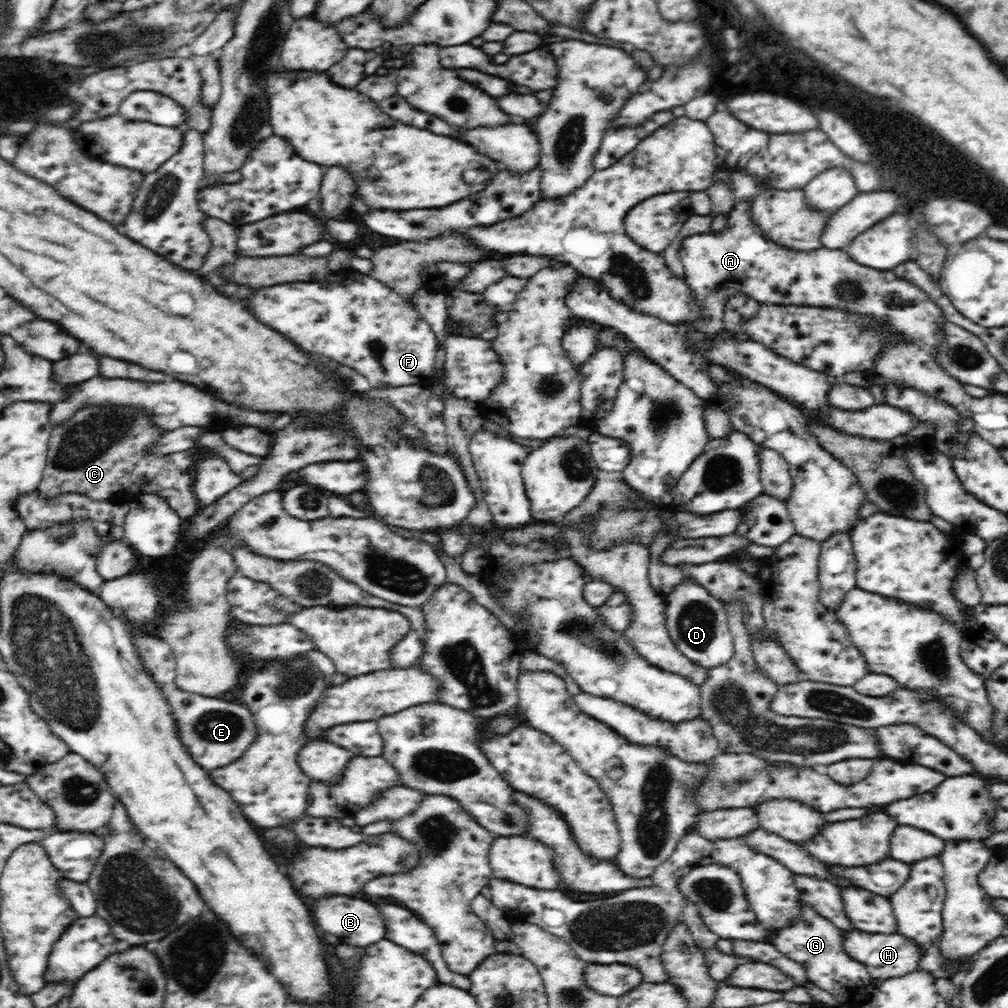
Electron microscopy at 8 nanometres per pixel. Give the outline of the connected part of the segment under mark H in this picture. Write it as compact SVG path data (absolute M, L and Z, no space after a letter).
M854 929L850 932L843 931L843 947L850 959L856 960L866 969L872 978L892 978L904 976L912 971L920 971L922 950L916 943L897 933L874 935Z

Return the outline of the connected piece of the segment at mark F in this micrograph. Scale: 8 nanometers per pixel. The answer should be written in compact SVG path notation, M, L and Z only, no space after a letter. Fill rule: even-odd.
M360 273L356 280L346 280L338 284L330 281L302 281L276 284L272 288L260 288L250 298L252 312L268 324L270 328L288 336L306 352L316 352L328 356L344 366L350 366L370 380L370 386L401 387L420 384L424 378L433 375L439 344L431 326L421 318L414 305L402 298L393 288L378 282L368 274Z

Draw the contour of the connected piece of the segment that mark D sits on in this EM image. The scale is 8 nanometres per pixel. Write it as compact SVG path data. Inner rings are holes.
M690 576L680 583L665 598L668 634L676 648L694 664L711 669L728 662L734 654L733 634L729 631L728 617L722 604L702 584Z

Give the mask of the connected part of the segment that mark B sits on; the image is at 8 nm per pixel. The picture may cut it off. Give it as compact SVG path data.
M332 896L320 898L314 906L314 920L318 918L318 926L324 932L326 940L332 944L352 944L352 946L370 946L384 938L386 926L380 918L374 904L366 900L354 900L350 896Z

